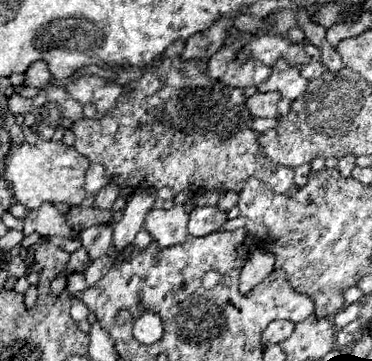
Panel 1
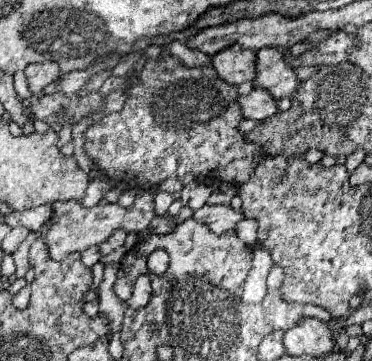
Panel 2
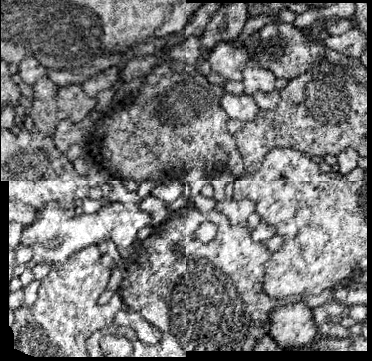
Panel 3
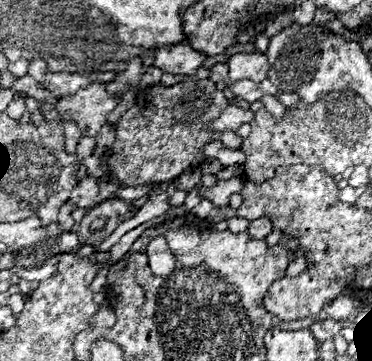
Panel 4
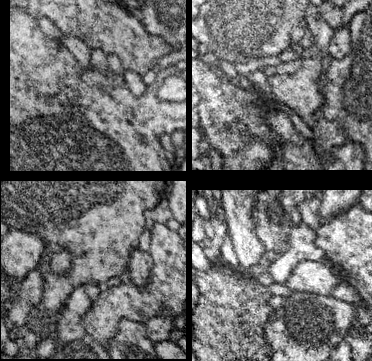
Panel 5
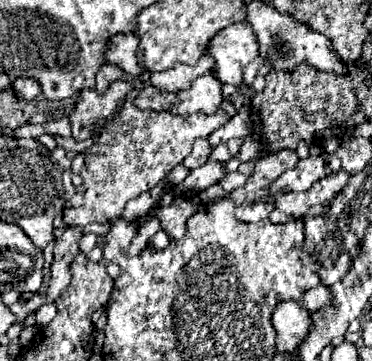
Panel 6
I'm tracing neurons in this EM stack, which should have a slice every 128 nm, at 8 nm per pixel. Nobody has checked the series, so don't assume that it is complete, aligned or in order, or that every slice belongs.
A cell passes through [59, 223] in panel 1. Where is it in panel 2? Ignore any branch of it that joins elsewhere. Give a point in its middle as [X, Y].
[33, 219]

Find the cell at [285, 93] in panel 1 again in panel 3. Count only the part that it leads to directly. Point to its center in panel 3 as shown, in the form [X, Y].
[254, 79]

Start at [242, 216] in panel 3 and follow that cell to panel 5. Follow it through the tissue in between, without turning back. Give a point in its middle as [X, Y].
[140, 267]

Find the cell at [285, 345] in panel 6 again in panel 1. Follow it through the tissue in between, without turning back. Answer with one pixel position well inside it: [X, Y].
[314, 338]

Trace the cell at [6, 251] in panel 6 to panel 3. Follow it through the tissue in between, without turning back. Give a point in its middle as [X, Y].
[120, 222]

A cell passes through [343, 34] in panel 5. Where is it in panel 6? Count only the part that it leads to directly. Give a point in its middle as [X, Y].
[28, 88]

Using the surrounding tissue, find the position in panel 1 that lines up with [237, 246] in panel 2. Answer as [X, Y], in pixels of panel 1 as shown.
[238, 248]

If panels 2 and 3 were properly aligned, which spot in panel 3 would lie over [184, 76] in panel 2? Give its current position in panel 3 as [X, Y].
[185, 80]

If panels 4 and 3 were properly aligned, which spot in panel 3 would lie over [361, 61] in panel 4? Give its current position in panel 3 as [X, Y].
[339, 44]

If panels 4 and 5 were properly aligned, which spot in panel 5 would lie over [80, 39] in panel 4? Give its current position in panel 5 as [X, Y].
[365, 89]

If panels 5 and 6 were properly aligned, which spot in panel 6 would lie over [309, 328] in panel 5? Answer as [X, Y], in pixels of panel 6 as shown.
[284, 45]

